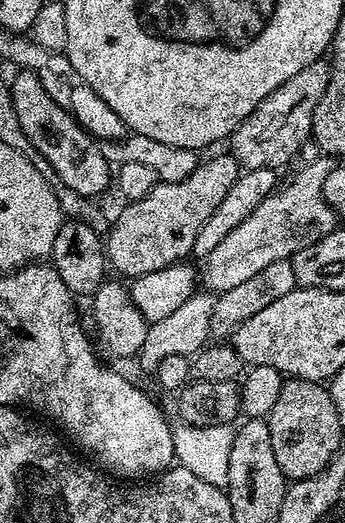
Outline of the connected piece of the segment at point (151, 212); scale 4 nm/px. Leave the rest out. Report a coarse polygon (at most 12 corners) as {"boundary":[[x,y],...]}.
{"boundary":[[197,163],[125,203],[106,256],[135,278],[187,261],[241,171]]}

